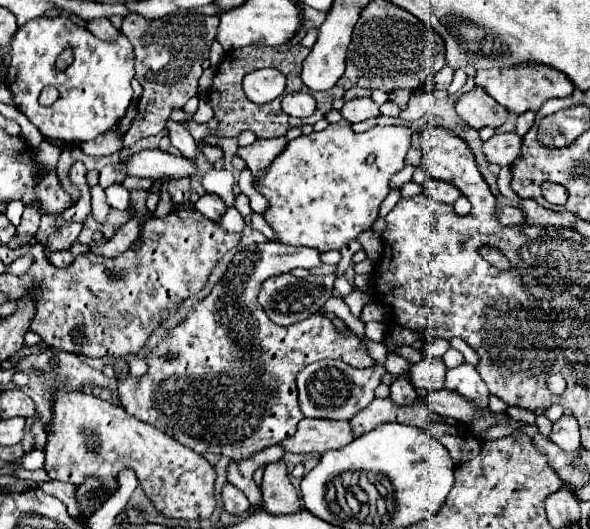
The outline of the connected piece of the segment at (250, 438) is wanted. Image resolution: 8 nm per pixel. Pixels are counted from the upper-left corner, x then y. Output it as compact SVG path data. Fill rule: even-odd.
M264 242L238 248L232 262L228 264L228 270L212 288L212 292L204 300L196 302L190 314L172 330L168 330L156 348L144 354L148 372L140 378L126 374L126 378L118 382L122 408L138 420L152 424L164 434L176 438L196 454L220 454L232 460L246 460L252 454L290 438L296 432L298 422L304 418L296 392L296 376L302 368L324 358L338 358L354 368L374 366L374 360L366 352L366 344L352 330L336 330L334 322L326 316L314 314L312 318L292 326L278 326L270 322L258 304L256 296L266 278L290 272L292 268L309 270L320 264L320 252L302 246L294 248L280 242ZM162 350L176 350L178 358L166 360L162 358Z

